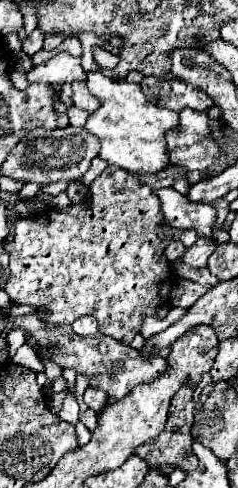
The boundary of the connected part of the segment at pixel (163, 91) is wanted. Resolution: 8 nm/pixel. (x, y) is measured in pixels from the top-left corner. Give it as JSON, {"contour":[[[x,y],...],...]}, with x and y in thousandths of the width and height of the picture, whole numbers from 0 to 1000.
{"contour":[[[626,154],[626,158],[601,158],[592,182],[643,215],[702,219],[718,227],[761,227],[777,219],[811,227],[861,227],[870,219],[895,215],[895,207],[853,186],[752,162],[668,166],[660,158]]]}

